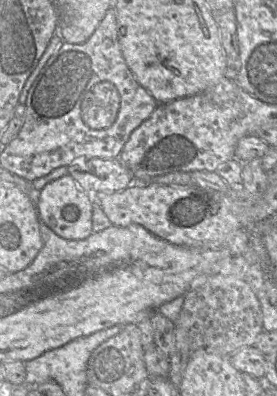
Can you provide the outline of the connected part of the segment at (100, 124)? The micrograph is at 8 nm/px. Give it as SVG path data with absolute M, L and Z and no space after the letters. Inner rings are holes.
M100 82L84 95L80 107L81 118L91 129L107 129L116 121L119 108L117 88L111 82Z

